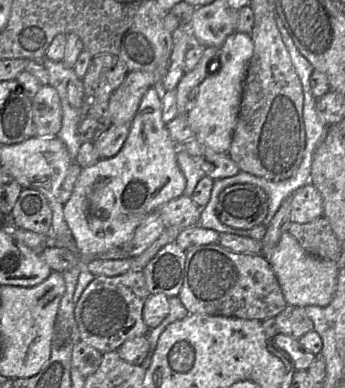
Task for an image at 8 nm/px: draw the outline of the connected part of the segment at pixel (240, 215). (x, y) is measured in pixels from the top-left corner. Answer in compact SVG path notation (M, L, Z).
M235 184L219 194L216 215L228 227L250 230L264 222L268 209L269 198L263 189L252 184Z

